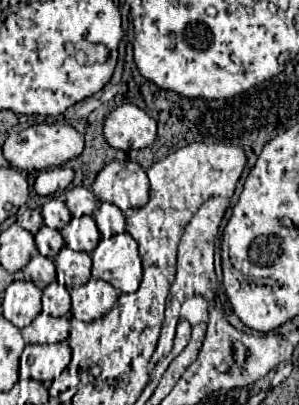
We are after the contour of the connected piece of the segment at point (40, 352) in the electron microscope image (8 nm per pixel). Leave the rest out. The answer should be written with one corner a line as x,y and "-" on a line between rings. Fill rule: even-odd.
68,340
58,344
26,345
20,357
19,378
34,378
48,386
70,364
70,356

